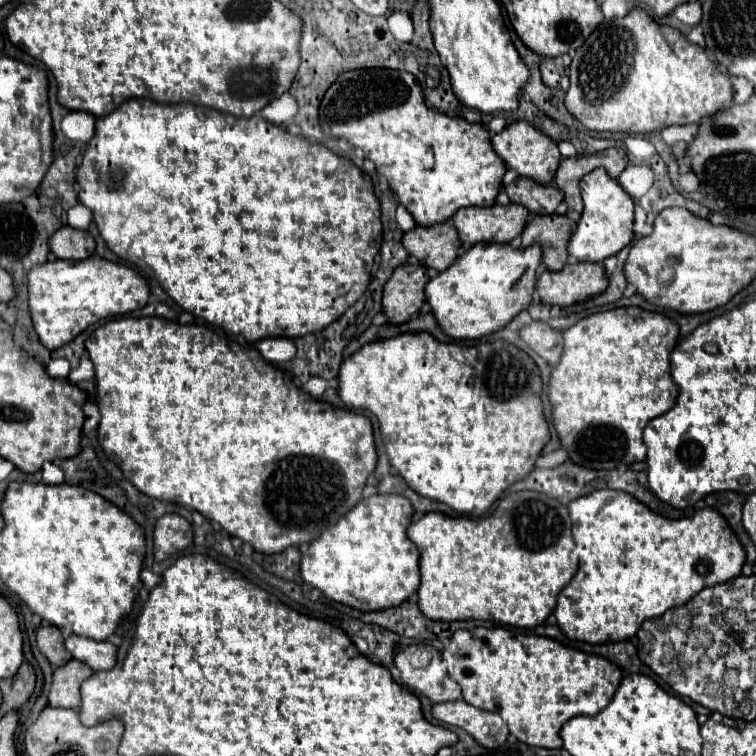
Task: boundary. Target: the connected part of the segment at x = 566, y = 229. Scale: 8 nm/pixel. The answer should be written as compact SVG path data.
M533 216L521 234L521 248L539 244L547 270L561 270L567 262L567 242L573 234L573 222L567 216Z

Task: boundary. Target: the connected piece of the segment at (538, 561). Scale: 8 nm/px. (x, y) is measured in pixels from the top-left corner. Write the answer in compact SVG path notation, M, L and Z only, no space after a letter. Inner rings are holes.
M511 492L505 498L501 498L501 502L493 510L493 514L483 516L483 518L449 518L449 516L443 516L437 512L429 512L421 520L413 522L407 528L407 536L419 548L419 554L421 554L421 560L419 560L421 584L417 590L417 606L419 606L419 610L423 610L423 614L427 614L427 618L443 620L443 622L477 618L477 620L493 620L497 624L509 624L509 626L517 626L517 628L535 628L535 626L543 624L547 620L547 616L553 612L557 594L569 584L569 580L577 572L577 562L579 562L577 552L575 552L575 542L571 536L571 518L569 518L567 508L541 492Z

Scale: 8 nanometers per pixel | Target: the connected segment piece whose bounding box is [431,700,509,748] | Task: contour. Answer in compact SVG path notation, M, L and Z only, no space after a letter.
M463 700L433 704L431 714L445 724L463 728L483 748L499 748L509 736L509 728L499 714L479 710Z

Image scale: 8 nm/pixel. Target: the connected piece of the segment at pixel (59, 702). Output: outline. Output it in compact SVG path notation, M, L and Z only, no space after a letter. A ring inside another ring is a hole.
M69 660L65 666L53 672L53 682L49 690L49 706L51 708L73 708L79 710L79 686L87 680L93 670L77 660Z

